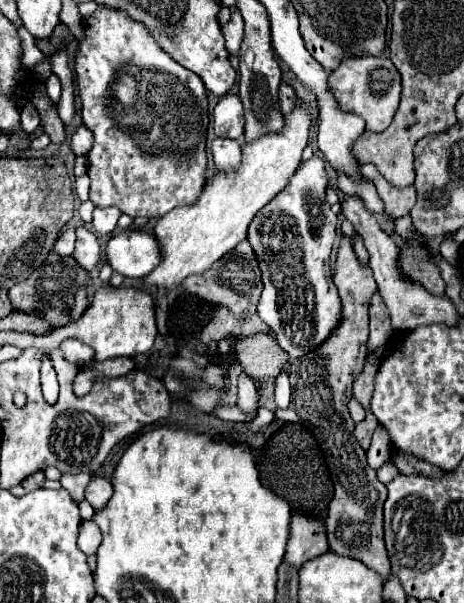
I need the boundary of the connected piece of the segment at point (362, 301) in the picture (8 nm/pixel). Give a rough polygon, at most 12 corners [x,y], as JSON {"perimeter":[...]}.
{"perimeter":[[347,235],[339,325],[291,365],[283,421],[313,427],[335,487],[331,551],[387,581],[387,487],[347,411],[377,283]]}

